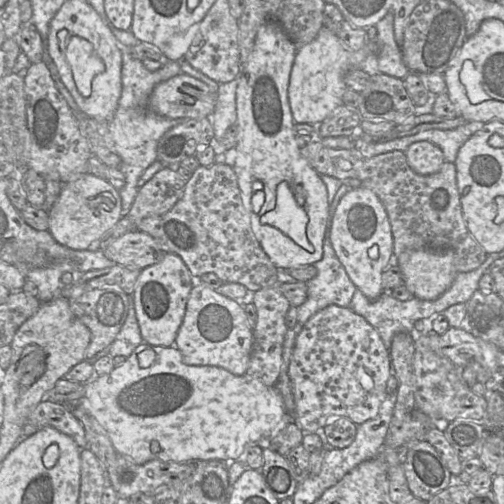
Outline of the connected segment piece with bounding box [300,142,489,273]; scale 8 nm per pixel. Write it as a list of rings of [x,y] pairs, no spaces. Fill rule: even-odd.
[[[312,142],[300,151],[320,175],[340,180],[358,179],[362,187],[378,196],[391,224],[394,259],[406,250],[451,251],[457,273],[475,270],[487,259],[489,254],[474,239],[465,223],[454,163],[445,161],[438,172],[420,175],[408,165],[405,152],[398,150],[367,157],[355,147],[333,149],[321,142]]]

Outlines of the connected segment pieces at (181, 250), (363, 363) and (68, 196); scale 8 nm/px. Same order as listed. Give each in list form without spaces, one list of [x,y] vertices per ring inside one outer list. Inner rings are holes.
[[[214,163],[208,167],[200,165],[186,183],[181,200],[164,215],[144,218],[136,229],[152,236],[165,253],[178,255],[192,276],[214,273],[223,283],[239,283],[251,292],[277,285],[280,281],[281,272],[263,251],[252,232],[251,218],[243,206],[235,171],[225,163]]]
[[[329,305],[311,316],[296,337],[289,364],[295,402],[294,421],[304,433],[316,432],[334,417],[344,416],[359,425],[377,416],[387,398],[387,380],[392,360],[378,331],[349,307]]]
[[[86,173],[62,186],[60,195],[49,214],[52,237],[61,245],[73,250],[88,250],[92,242],[99,240],[122,217],[119,191],[107,180]]]

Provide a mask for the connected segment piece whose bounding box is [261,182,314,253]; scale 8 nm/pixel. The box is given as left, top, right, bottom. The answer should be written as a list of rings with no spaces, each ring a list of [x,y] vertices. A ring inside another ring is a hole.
[[[287,182],[278,184],[276,207],[261,216],[261,223],[279,229],[306,251],[314,251],[306,235],[308,215],[297,203]]]

